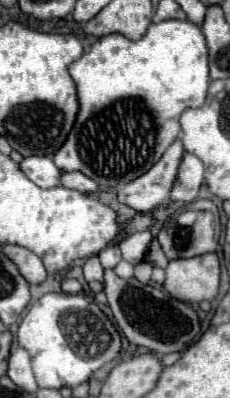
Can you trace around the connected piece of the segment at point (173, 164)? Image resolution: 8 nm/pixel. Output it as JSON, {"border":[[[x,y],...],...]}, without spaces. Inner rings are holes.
{"border":[[[176,139],[162,155],[162,159],[154,163],[152,169],[148,169],[144,175],[136,177],[134,181],[130,181],[118,191],[118,201],[130,205],[140,213],[148,213],[156,209],[170,195],[182,155],[184,155],[182,141]]]}

